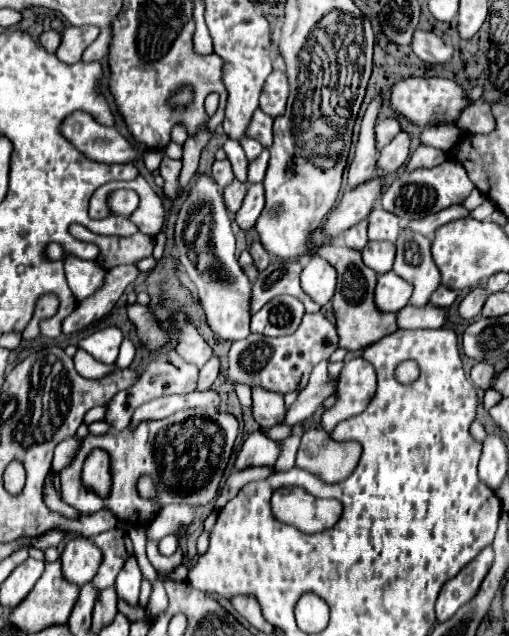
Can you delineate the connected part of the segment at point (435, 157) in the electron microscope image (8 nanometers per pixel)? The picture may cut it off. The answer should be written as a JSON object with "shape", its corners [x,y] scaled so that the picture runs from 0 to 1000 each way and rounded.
{"shape":[[[825,230],[802,252],[798,258],[798,270],[806,267],[817,267],[817,264],[849,264],[849,261],[861,261],[876,252],[876,242],[861,233],[849,233],[849,230]]]}

